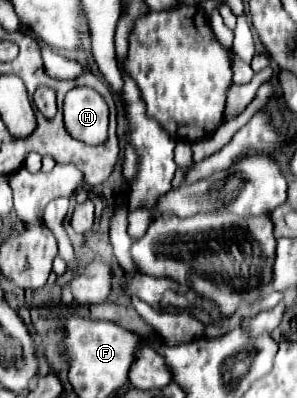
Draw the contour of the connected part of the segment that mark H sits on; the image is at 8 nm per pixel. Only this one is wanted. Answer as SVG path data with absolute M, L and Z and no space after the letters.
M74 87L64 97L64 125L86 145L106 143L109 110L104 97L90 87Z

